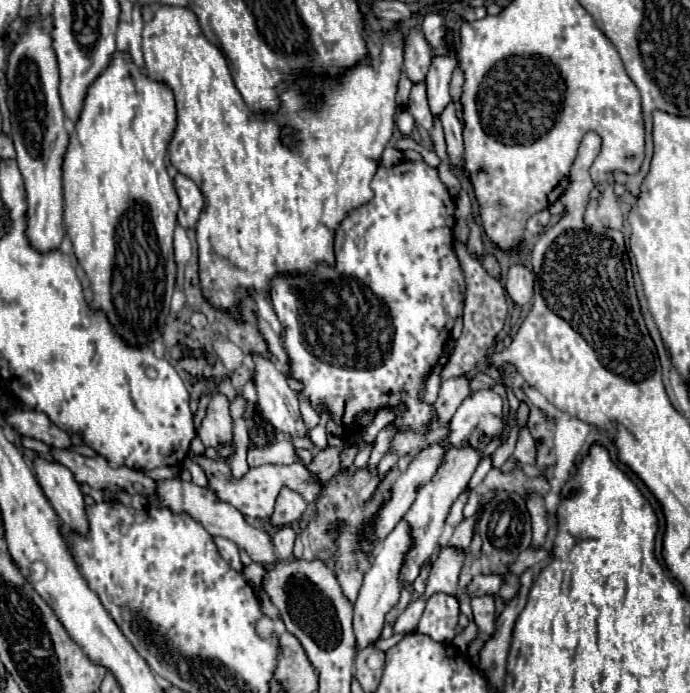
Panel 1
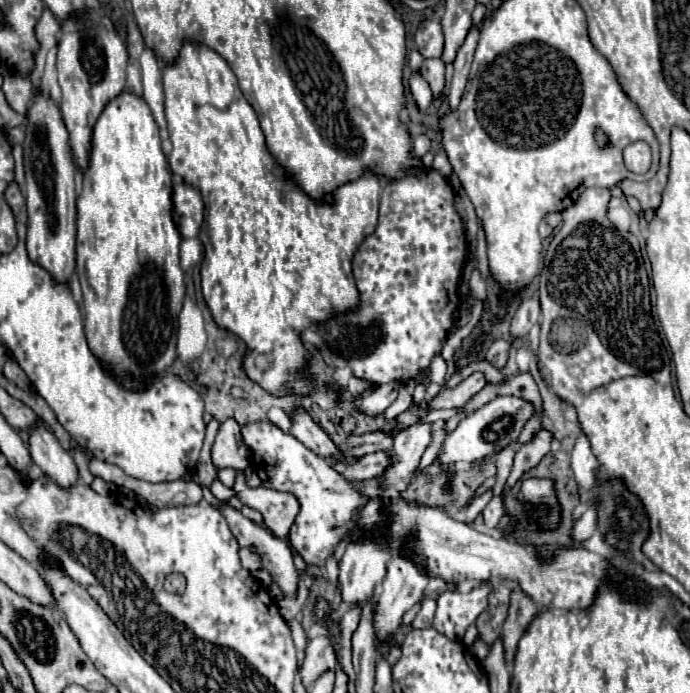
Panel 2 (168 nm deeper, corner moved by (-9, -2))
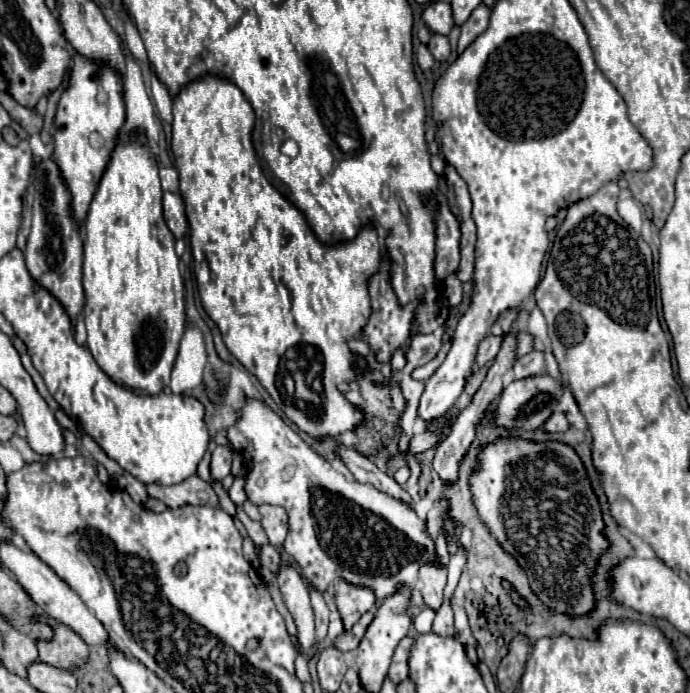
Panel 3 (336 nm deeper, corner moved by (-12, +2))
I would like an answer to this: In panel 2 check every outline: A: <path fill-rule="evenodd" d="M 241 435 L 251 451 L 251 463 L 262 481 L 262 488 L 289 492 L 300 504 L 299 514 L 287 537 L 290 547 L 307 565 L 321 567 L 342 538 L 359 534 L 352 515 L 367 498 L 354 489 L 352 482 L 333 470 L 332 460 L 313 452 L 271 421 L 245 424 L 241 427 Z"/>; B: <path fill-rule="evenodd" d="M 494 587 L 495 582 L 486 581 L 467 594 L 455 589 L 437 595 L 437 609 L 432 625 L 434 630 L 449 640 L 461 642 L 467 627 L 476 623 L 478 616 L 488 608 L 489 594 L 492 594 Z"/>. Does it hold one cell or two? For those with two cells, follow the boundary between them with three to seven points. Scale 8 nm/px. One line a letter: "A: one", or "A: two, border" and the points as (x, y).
A: one
B: one

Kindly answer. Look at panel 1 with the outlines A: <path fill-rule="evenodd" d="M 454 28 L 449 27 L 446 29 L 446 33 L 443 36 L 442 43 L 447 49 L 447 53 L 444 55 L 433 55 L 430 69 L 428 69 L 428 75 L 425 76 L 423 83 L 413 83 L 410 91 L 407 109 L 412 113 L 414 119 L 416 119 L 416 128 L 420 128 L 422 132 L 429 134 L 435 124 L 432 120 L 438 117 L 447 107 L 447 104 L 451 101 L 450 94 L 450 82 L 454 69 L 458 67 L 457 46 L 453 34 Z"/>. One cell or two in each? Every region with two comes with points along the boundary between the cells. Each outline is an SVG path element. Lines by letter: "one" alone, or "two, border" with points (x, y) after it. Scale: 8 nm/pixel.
A: two, border (425, 82), (429, 110), (434, 117)

